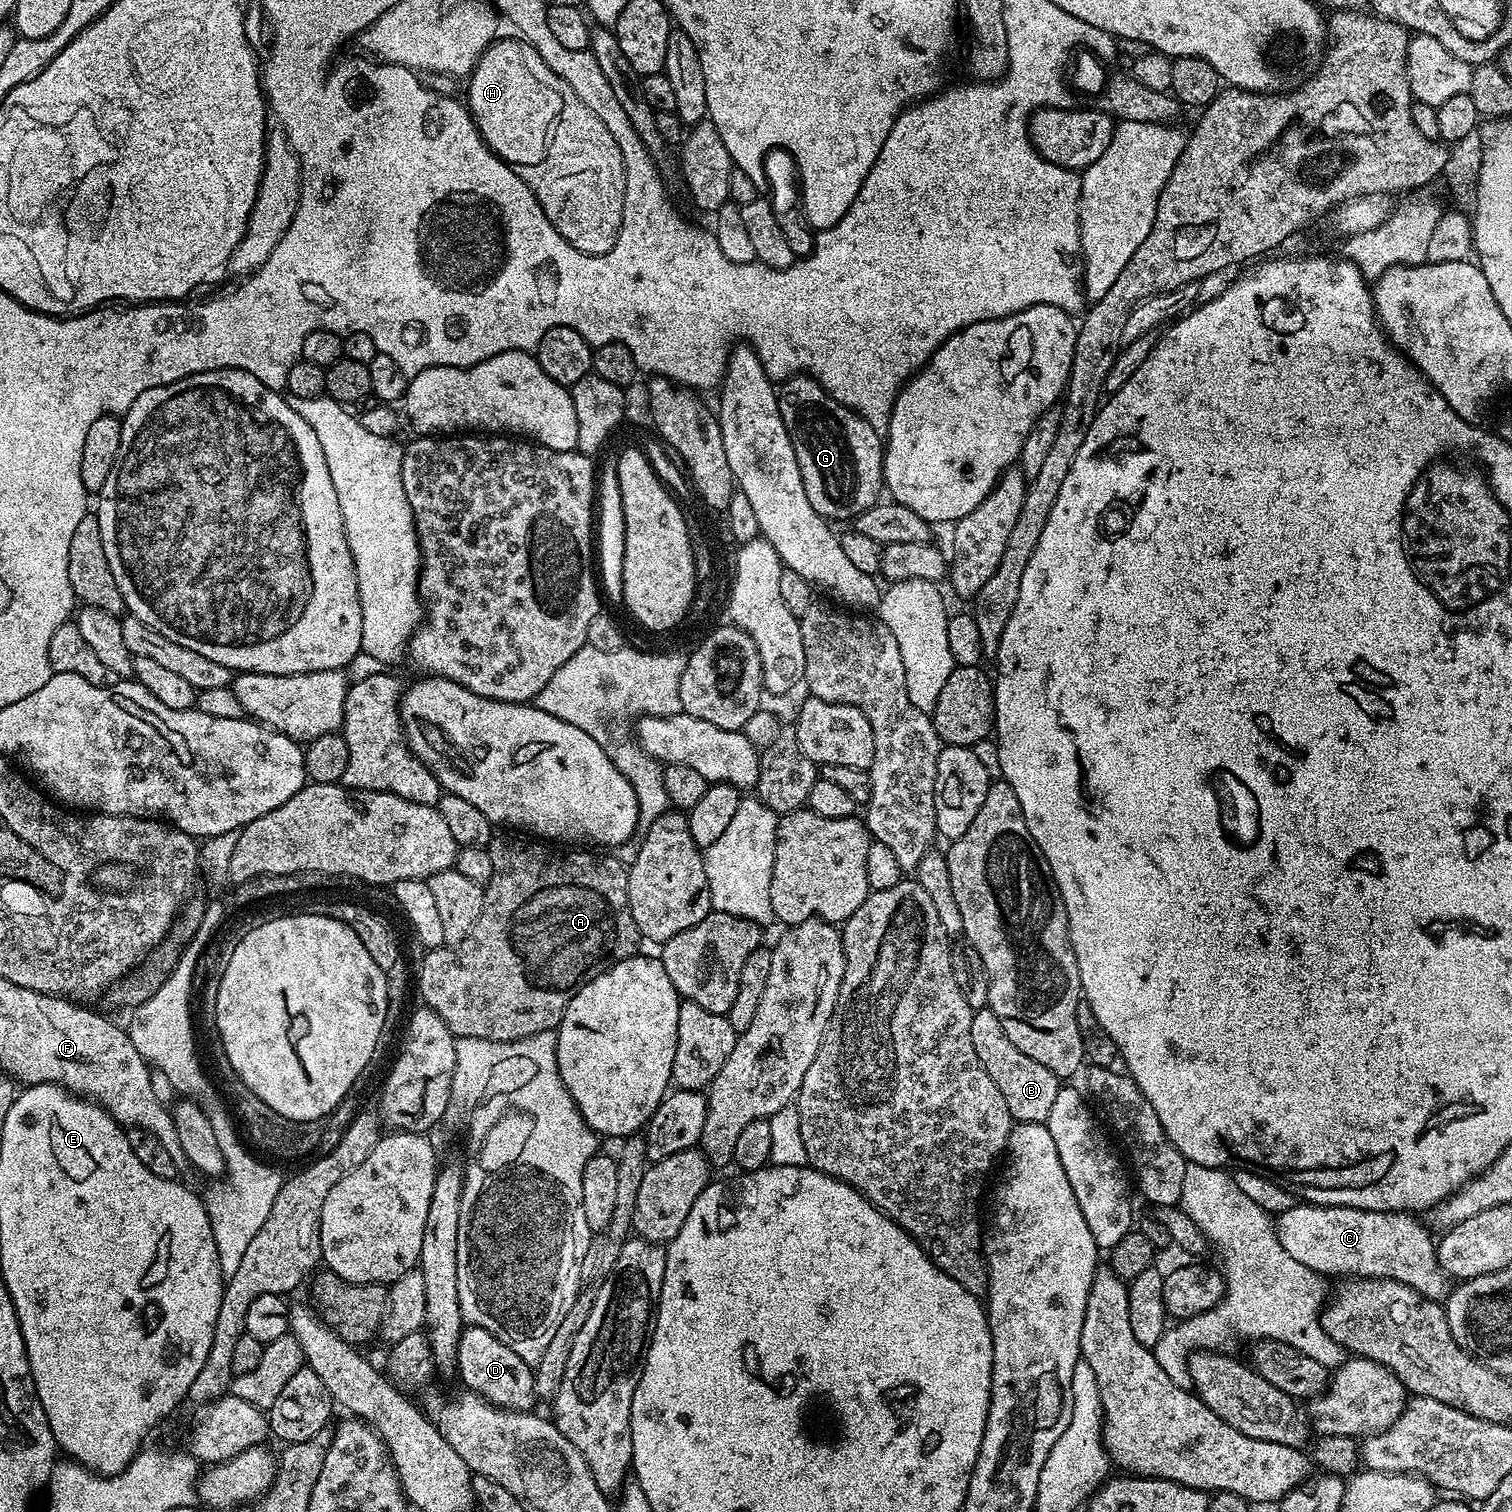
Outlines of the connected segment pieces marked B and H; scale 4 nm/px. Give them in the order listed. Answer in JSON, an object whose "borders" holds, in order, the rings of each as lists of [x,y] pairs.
{"borders":[[[[984,1007],[973,1011],[970,1022],[970,1042],[974,1045],[974,1054],[978,1054],[978,1062],[990,1074],[994,1086],[998,1086],[1002,1098],[1006,1098],[1006,1106],[1010,1110],[1013,1121],[1021,1124],[1045,1123],[1054,1103],[1058,1098],[1058,1090],[1062,1087],[1061,1077],[1054,1075],[1042,1062],[1034,1062],[1010,1038],[1006,1038],[1006,1030],[1002,1030],[1002,1022],[998,1022],[998,1014]]],[[[497,38],[480,56],[479,62],[472,69],[472,75],[467,77],[466,80],[466,84],[468,84],[468,104],[466,103],[466,108],[472,121],[476,123],[476,129],[480,131],[480,137],[488,143],[488,147],[492,149],[493,153],[508,164],[511,160],[514,160],[514,162],[536,162],[538,156],[536,156],[534,150],[540,150],[540,140],[534,134],[538,128],[528,124],[532,120],[522,120],[522,118],[518,118],[520,114],[516,114],[518,112],[516,110],[518,108],[516,106],[518,102],[518,85],[516,85],[518,70],[520,70],[520,66],[526,68],[526,60],[522,62],[522,54],[528,54],[528,44],[523,39],[503,40],[503,38]]]]}

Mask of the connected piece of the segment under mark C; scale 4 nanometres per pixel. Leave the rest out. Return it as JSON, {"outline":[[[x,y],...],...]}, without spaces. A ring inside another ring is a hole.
{"outline":[[[1298,1202],[1290,1210],[1279,1213],[1274,1223],[1278,1242],[1282,1242],[1286,1254],[1325,1278],[1392,1279],[1418,1290],[1418,1294],[1428,1296],[1431,1300],[1440,1300],[1446,1292],[1446,1277],[1436,1257],[1437,1241],[1434,1236],[1432,1240],[1427,1232],[1429,1229],[1416,1220],[1419,1219],[1407,1212],[1375,1212],[1342,1206],[1327,1208],[1321,1204]]]}

